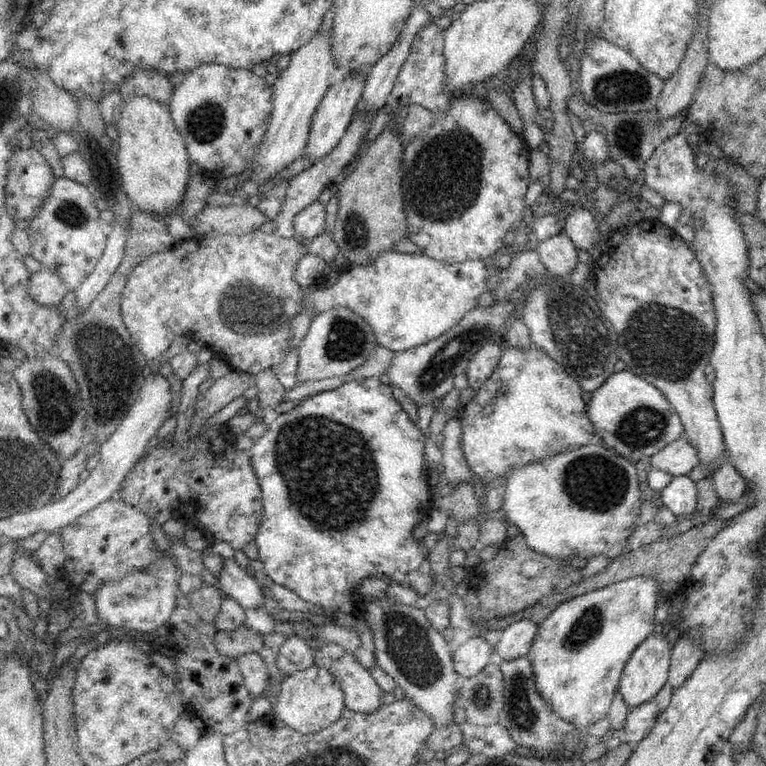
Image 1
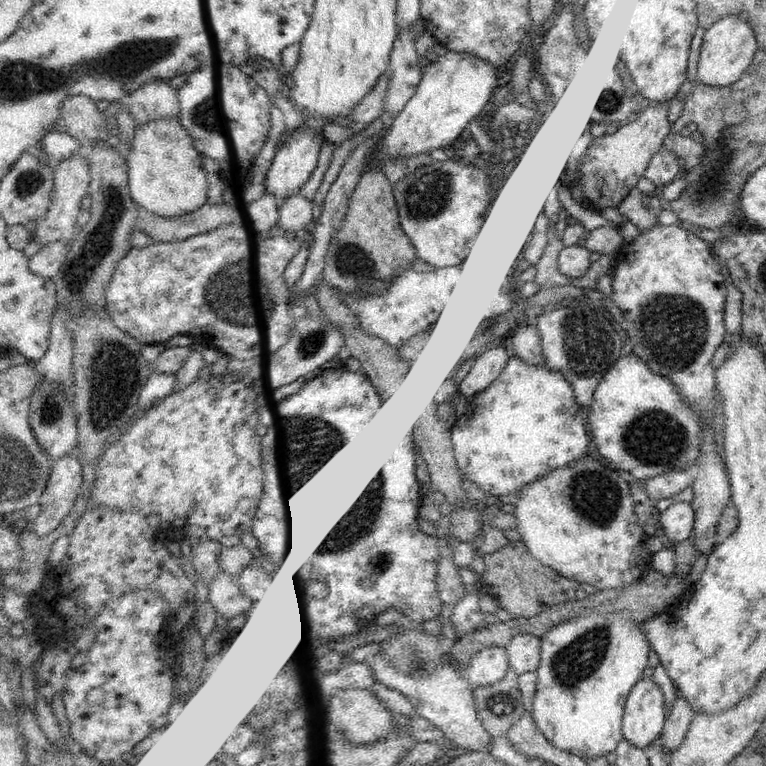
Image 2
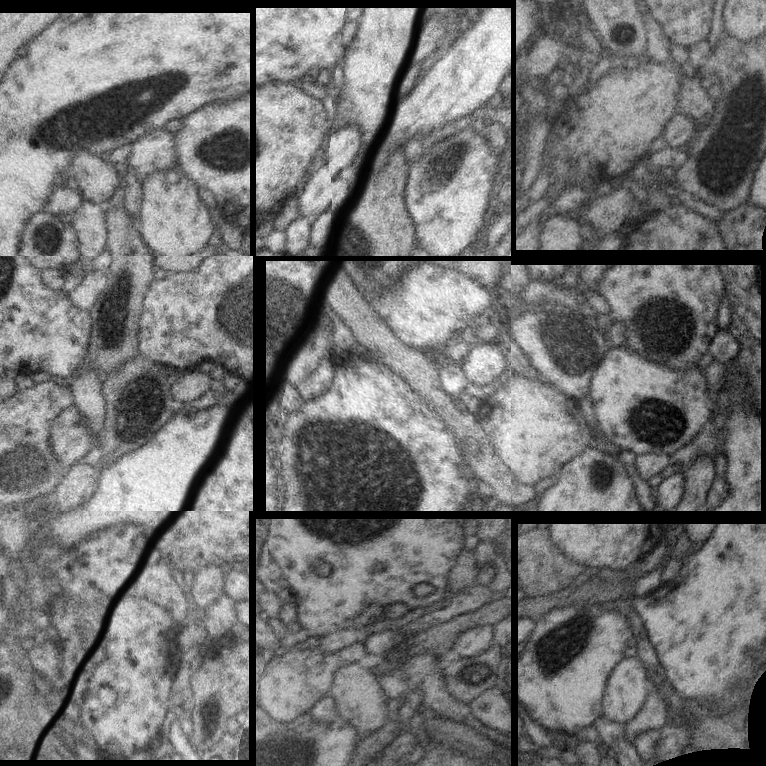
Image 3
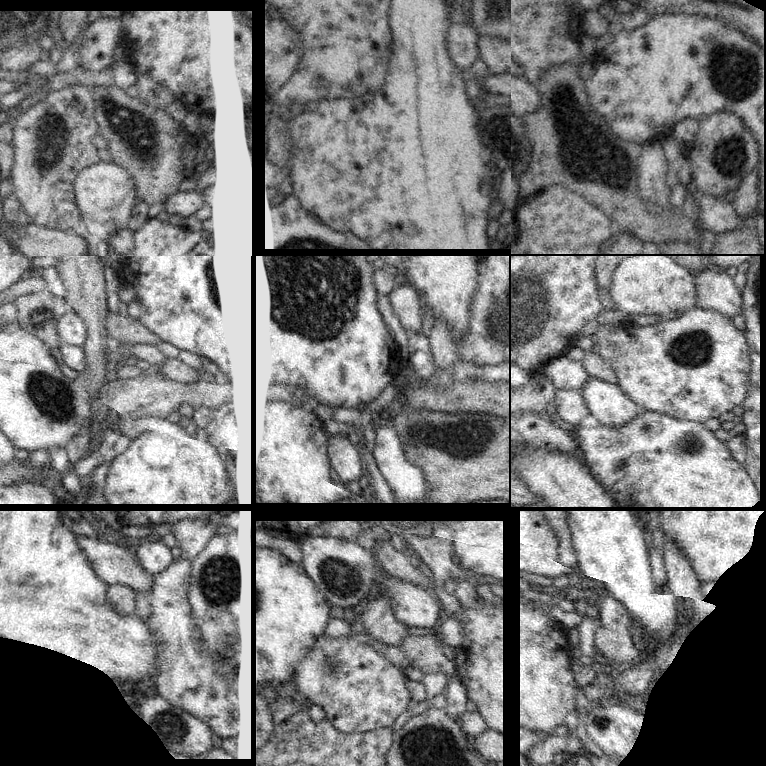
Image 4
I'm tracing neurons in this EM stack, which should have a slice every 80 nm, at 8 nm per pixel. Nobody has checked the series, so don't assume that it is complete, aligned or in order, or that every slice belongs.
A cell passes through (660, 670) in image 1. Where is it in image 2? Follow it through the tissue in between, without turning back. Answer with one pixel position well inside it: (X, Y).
(645, 718)

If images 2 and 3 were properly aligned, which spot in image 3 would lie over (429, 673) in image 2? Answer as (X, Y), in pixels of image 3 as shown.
(412, 647)

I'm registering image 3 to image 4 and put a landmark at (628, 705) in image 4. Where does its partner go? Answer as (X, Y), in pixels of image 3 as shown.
(587, 17)

